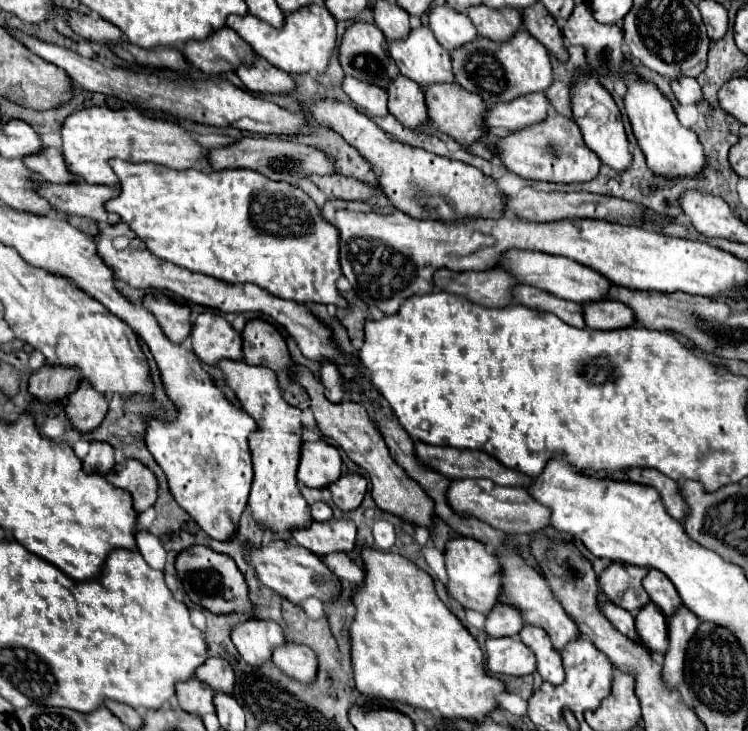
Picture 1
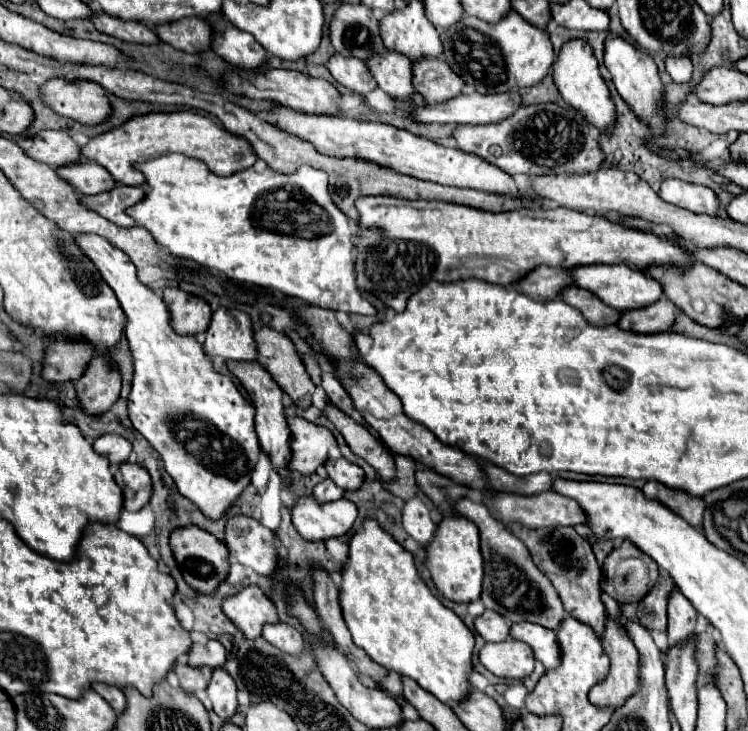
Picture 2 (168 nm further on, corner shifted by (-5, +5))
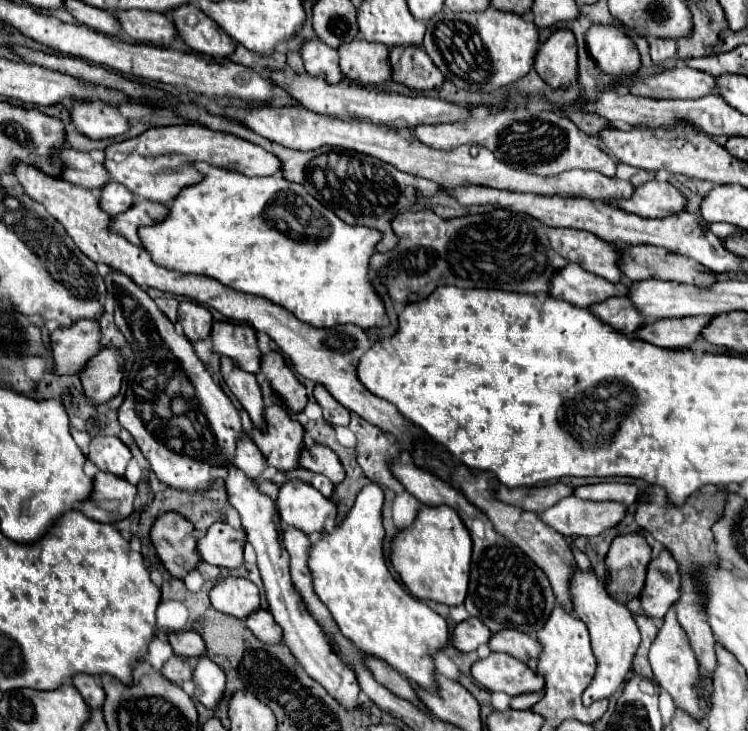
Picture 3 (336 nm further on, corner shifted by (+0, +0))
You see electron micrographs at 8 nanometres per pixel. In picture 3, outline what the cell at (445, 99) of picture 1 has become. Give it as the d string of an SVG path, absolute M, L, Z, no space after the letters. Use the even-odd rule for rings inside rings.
M388 47L388 51L394 81L420 91L436 89L444 83L444 75L440 75L438 67L422 47Z

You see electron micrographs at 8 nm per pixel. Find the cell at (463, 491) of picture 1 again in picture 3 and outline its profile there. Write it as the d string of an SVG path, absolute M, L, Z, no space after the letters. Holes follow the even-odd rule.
M572 495L544 511L540 517L560 535L594 537L606 529L616 527L626 517L626 513L628 507L624 503L594 503Z

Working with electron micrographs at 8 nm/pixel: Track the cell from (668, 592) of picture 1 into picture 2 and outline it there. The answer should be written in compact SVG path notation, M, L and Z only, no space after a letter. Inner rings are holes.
M673 588L669 596L669 646L685 642L695 632L695 620L697 612L693 610L693 606L689 606L689 600Z

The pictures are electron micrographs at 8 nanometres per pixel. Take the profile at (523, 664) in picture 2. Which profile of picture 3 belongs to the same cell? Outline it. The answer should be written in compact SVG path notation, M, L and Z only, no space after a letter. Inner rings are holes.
M490 653L490 657L472 665L472 677L488 691L502 691L510 697L536 693L544 687L542 675L534 673L526 663L510 659L510 655Z

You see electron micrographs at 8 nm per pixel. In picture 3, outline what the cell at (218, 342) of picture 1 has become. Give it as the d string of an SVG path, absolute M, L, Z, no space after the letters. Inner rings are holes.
M218 321L212 327L212 343L218 355L230 357L240 369L260 373L260 349L256 343L254 327L246 323Z

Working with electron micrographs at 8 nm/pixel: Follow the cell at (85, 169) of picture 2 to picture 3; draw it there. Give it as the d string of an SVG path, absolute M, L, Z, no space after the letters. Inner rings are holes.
M108 183L104 191L100 191L100 205L108 215L118 215L124 213L128 207L132 207L134 195L120 183Z

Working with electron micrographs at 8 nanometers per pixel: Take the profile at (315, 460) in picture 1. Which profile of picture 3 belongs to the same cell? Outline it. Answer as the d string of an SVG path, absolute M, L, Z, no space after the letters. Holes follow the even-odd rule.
M270 405L264 409L264 423L264 431L258 427L252 429L252 439L266 457L266 463L280 471L296 469L298 455L306 447L302 425L292 421L280 405Z

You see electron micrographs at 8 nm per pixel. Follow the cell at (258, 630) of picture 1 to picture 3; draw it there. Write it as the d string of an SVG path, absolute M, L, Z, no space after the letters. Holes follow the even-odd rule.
M222 577L210 591L214 609L238 619L246 619L252 611L260 609L258 587L244 577Z

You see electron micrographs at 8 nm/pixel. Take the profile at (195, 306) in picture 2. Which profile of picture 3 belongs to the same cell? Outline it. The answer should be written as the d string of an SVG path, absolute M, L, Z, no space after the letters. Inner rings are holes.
M182 301L178 307L178 323L190 341L206 339L212 331L212 313L192 301Z

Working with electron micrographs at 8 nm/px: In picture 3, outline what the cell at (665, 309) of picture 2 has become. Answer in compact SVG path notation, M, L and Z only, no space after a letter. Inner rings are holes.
M692 317L692 319L660 319L644 325L636 335L656 347L664 349L688 349L698 337L700 331L710 323L710 317Z

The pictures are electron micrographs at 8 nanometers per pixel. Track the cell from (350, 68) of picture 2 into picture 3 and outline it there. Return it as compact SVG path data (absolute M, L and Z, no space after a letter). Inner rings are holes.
M318 37L304 41L300 47L300 55L302 55L304 67L308 73L312 73L312 75L324 73L330 83L344 79L344 75L340 73L340 67L338 67L338 51L332 49L330 45L326 45L324 41L320 41Z

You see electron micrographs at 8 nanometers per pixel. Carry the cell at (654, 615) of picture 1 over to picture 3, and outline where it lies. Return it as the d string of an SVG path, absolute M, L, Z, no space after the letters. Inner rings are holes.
M662 549L658 557L654 557L648 565L646 585L642 589L640 601L642 609L650 617L662 619L666 611L680 597L680 571L668 549Z

